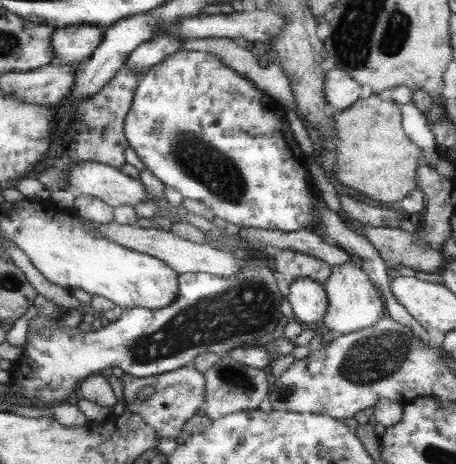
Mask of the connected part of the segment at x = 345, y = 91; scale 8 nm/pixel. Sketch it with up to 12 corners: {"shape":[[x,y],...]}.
{"shape":[[345,70],[327,71],[325,97],[337,111],[361,98],[362,85]]}

